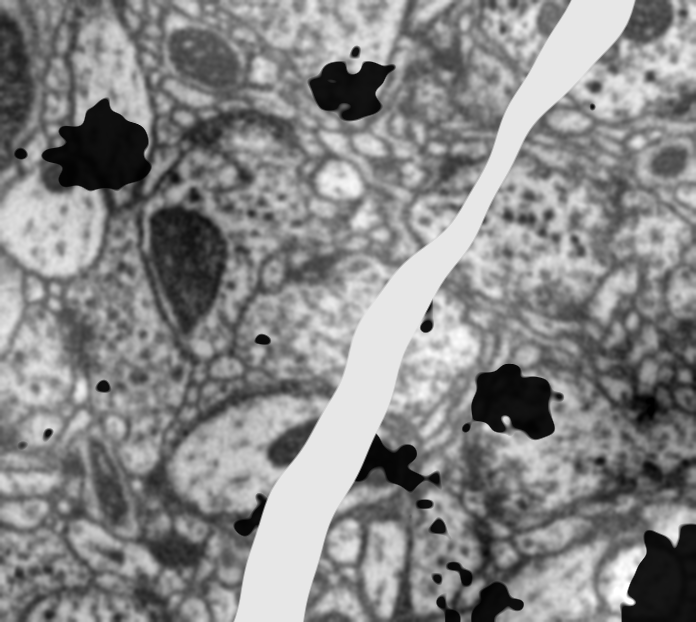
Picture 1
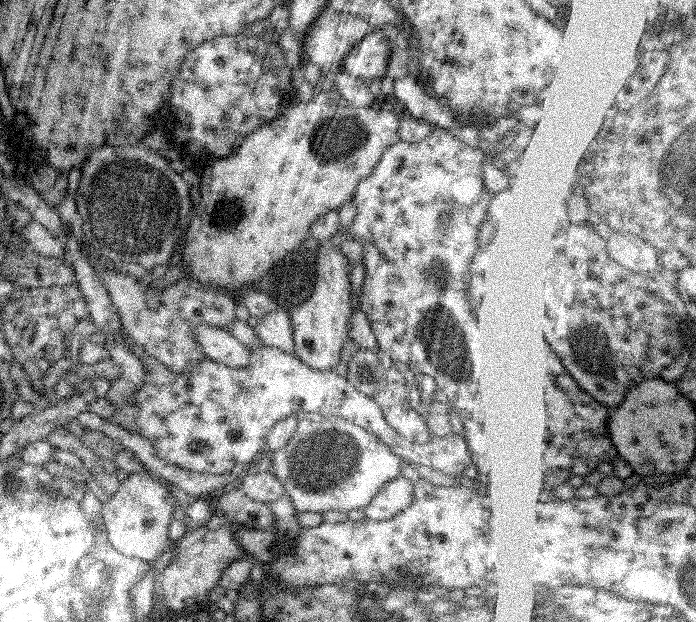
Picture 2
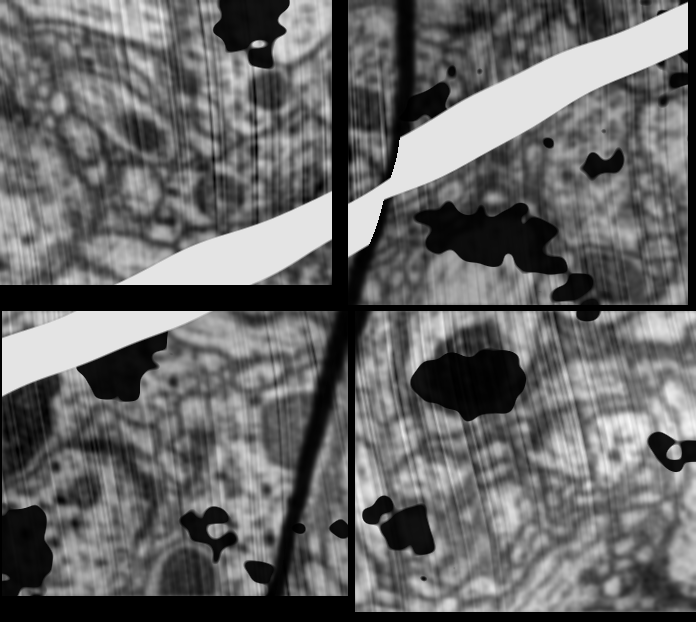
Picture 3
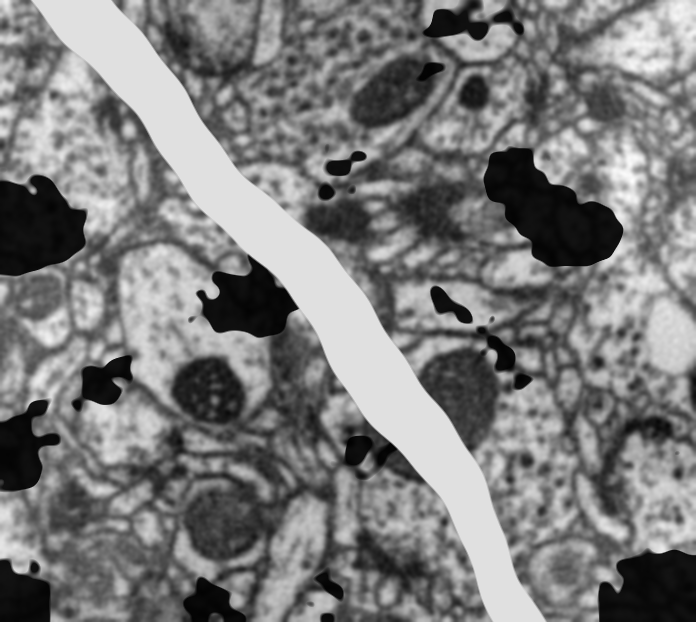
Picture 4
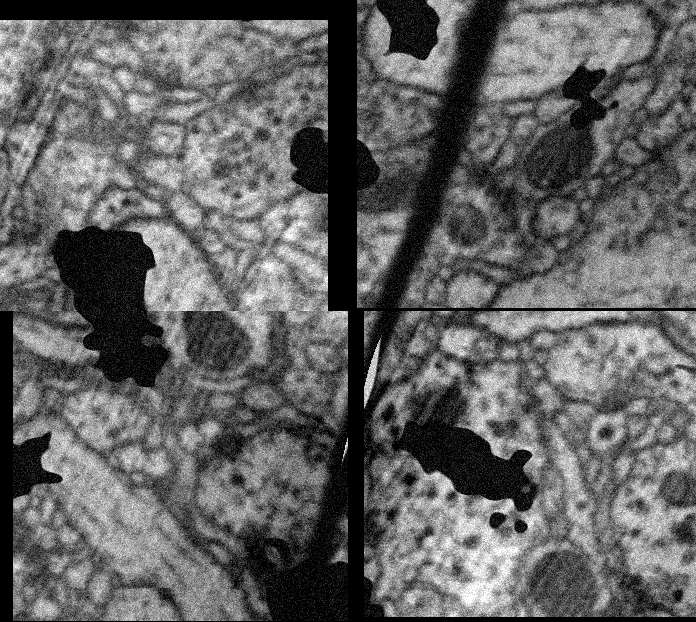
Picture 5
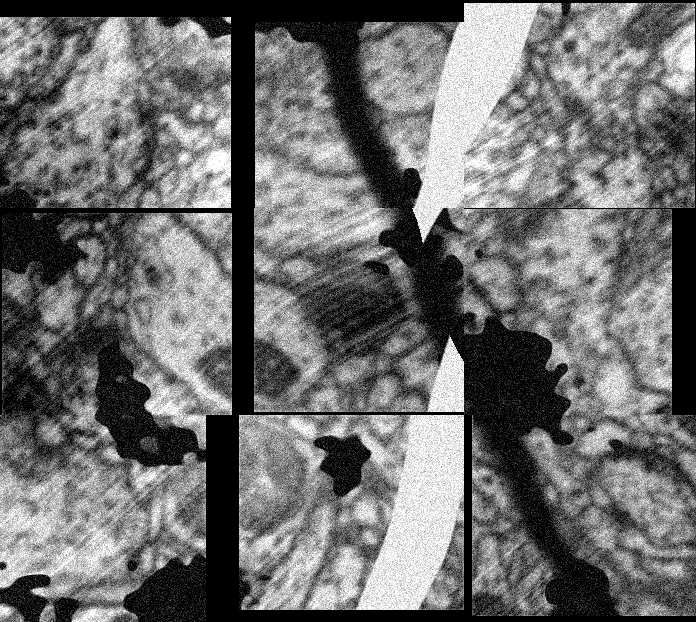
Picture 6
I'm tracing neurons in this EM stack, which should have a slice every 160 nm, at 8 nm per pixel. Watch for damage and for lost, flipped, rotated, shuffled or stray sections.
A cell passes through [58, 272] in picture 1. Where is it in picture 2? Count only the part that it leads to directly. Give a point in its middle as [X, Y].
[656, 430]

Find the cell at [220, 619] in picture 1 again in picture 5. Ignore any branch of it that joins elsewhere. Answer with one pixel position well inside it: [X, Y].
[74, 171]

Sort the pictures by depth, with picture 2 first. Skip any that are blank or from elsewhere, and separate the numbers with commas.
2, 6, 4, 3, 5, 1

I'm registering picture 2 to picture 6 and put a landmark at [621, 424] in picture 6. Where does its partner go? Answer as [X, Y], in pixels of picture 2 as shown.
[234, 580]

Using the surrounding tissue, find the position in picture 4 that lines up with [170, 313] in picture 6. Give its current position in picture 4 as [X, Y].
[167, 342]

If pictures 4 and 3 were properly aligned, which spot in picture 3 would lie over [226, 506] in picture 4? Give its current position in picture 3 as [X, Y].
[464, 517]

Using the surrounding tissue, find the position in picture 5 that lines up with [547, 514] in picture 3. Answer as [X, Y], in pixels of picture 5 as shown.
[176, 495]

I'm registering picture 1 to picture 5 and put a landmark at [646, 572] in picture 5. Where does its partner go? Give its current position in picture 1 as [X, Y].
[674, 91]

